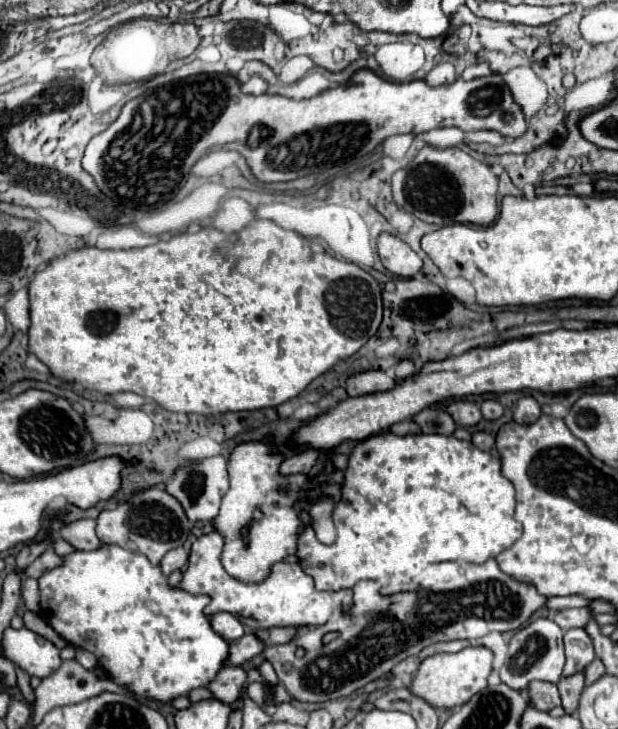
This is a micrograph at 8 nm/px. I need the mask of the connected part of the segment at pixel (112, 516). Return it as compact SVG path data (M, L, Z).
M158 488L138 492L128 502L120 504L118 508L104 510L98 516L96 524L98 524L96 534L104 544L116 544L124 550L140 552L154 566L160 564L166 552L182 546L192 530L192 522L186 518L182 504L166 490L158 490Z

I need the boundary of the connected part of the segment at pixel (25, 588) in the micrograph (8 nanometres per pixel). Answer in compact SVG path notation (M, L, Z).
M26 578L22 582L22 598L26 602L26 608L30 612L38 612L38 602L40 602L40 596L38 596L38 582L34 578Z

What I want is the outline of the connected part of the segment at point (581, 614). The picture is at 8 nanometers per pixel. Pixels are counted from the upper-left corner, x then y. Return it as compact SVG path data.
M568 608L568 610L560 610L552 614L552 620L562 628L562 630L570 630L570 628L582 628L588 620L592 620L590 610L588 608Z

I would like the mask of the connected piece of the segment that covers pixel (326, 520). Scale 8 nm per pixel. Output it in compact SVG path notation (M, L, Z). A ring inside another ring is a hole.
M332 500L314 502L314 504L308 506L308 512L312 516L312 526L316 530L316 536L324 544L332 544L336 540L336 528L334 528L332 518L330 518L332 508L334 508Z

